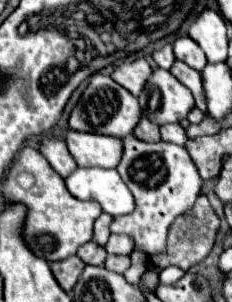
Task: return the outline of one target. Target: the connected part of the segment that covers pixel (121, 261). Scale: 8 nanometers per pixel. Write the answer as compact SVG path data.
M110 255L104 262L104 268L108 270L123 274L131 265L129 256L113 256Z

